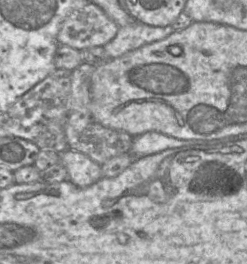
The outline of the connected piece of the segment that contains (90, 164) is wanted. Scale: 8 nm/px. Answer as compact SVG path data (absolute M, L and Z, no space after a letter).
M67 148L60 160L67 169L67 179L78 187L89 187L103 177L101 165L79 151Z

